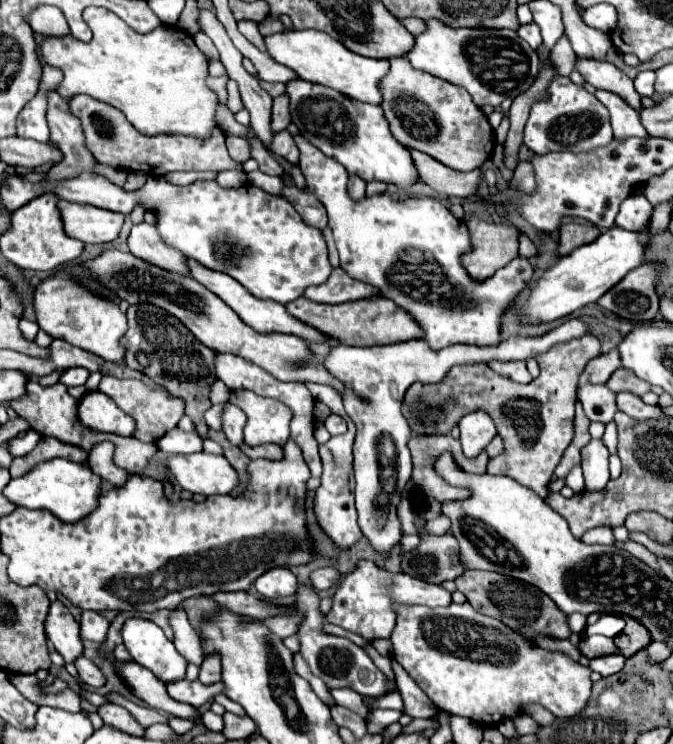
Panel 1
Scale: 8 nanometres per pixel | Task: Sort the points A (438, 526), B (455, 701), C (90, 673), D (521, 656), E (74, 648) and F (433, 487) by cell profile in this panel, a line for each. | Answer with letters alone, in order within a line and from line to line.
A
B D
C
E
F

